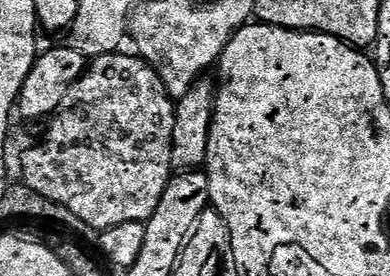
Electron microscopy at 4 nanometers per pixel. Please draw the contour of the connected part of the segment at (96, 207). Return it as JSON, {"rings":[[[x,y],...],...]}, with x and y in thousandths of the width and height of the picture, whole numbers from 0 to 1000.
{"rings":[[[344,188],[313,192],[262,196],[223,236],[218,261],[185,304],[185,319],[174,319],[149,402],[126,431],[128,475],[110,493],[108,514],[92,518],[79,543],[67,543],[56,558],[54,656],[72,681],[103,699],[105,710],[118,710],[123,725],[164,743],[187,779],[205,783],[218,808],[236,815],[254,837],[297,826],[297,812],[374,804],[390,783],[390,768],[400,768],[400,739],[410,739],[426,692],[426,670],[433,667],[441,641],[441,522],[446,518],[441,478],[446,475],[449,359],[428,341],[410,275],[367,210],[354,207],[351,192]]]}

